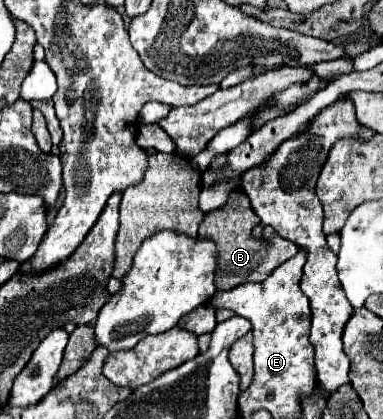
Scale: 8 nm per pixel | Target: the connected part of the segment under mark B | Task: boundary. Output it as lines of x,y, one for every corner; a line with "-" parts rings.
237,189
235,193
231,193
231,197
227,199
223,207
207,213
203,225
199,225
199,237
203,239
209,237
217,245
219,261
217,261
217,271
215,271
215,285
219,291
233,289
247,281
265,281
273,269
277,269
281,263
285,263
289,257
293,257
299,251
297,245
277,235
275,229
271,227
263,227
263,235
265,239
269,239
269,247
253,239
251,229
259,223
261,219
253,211
247,195
241,189

